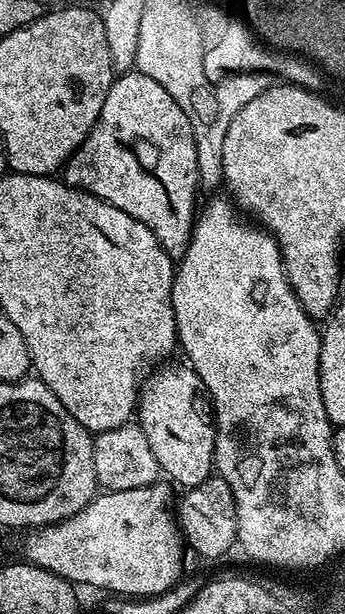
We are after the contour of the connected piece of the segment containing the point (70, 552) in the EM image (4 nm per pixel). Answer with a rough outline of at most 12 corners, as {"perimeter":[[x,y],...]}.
{"perimeter":[[174,488],[93,496],[24,562],[150,597],[182,578]]}

